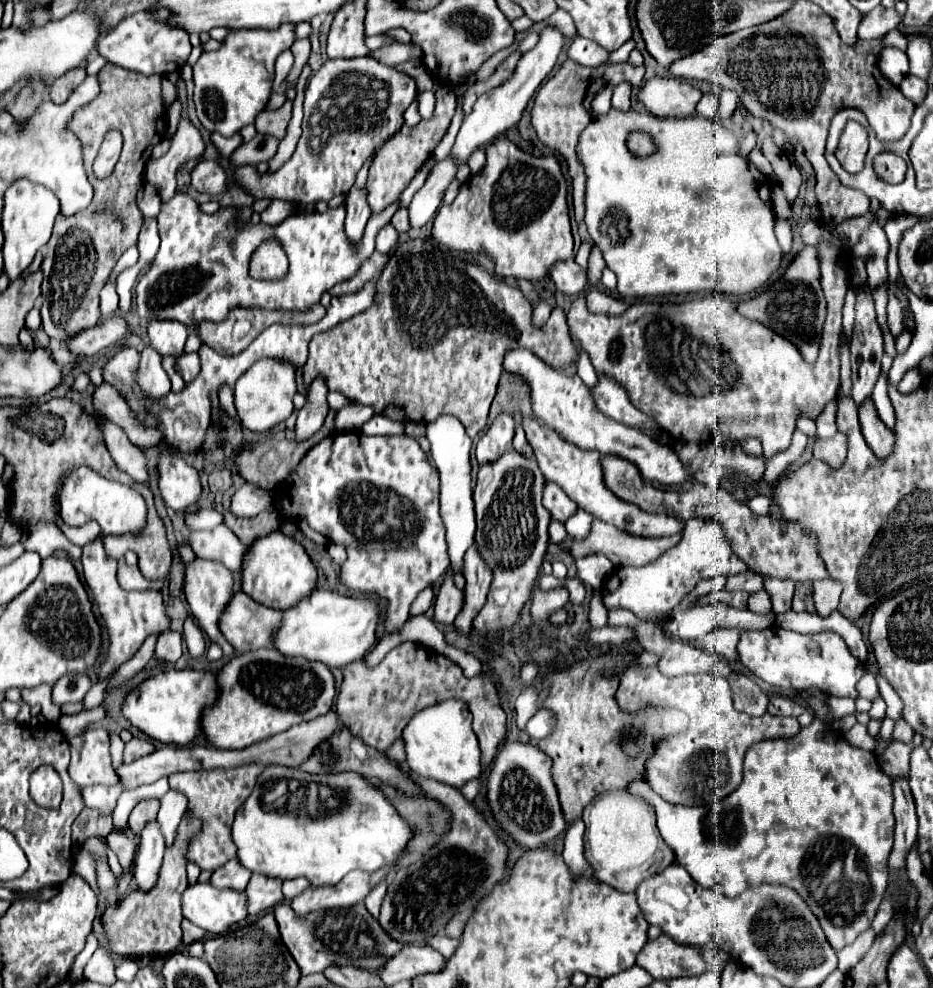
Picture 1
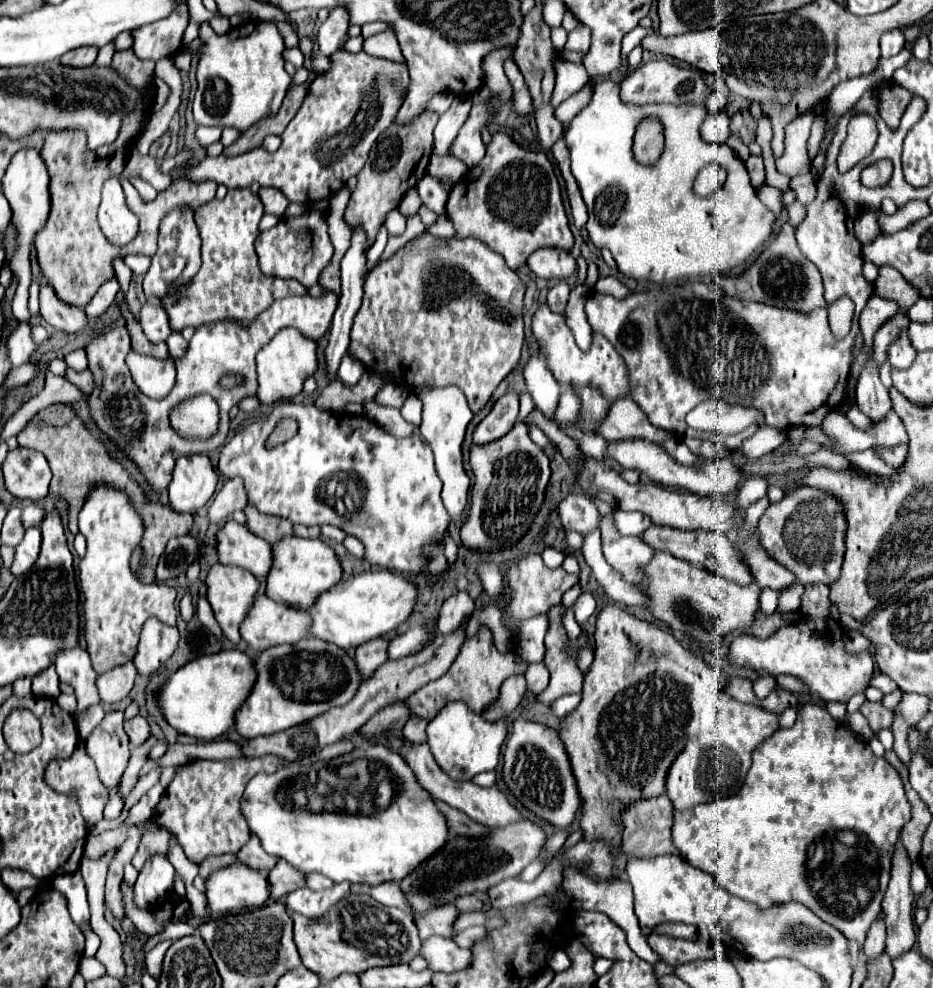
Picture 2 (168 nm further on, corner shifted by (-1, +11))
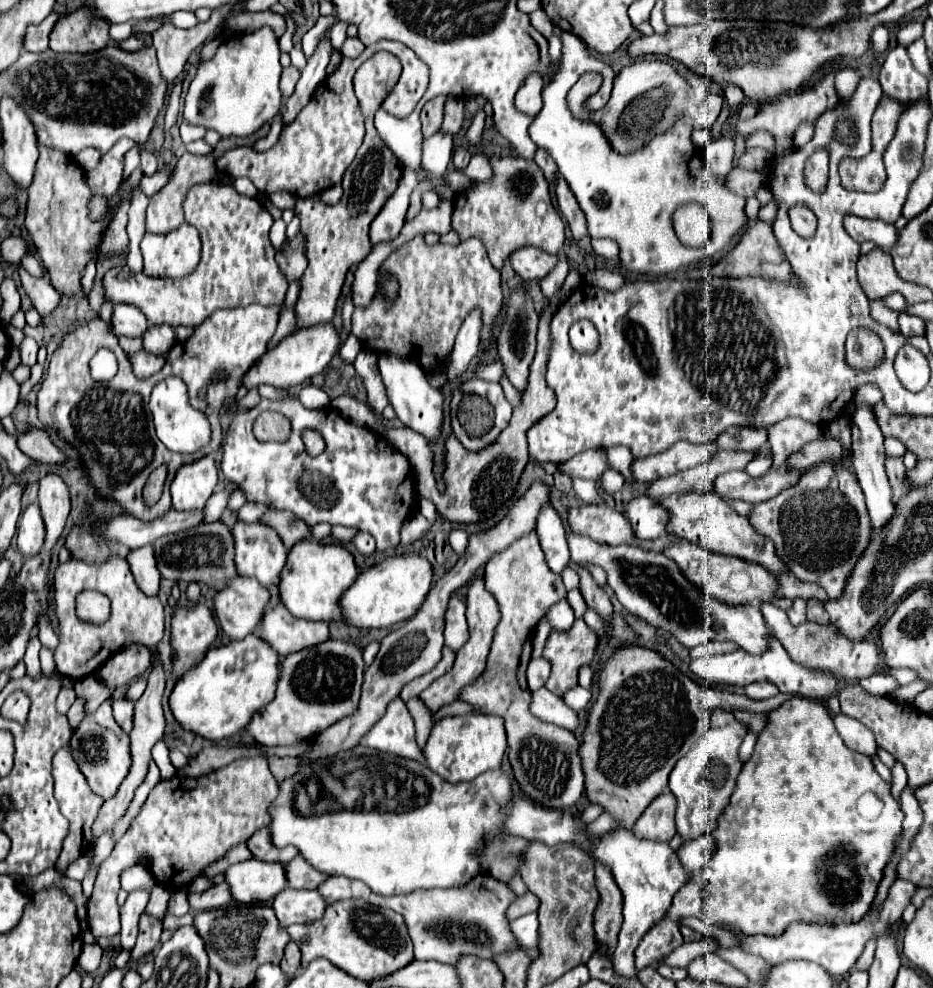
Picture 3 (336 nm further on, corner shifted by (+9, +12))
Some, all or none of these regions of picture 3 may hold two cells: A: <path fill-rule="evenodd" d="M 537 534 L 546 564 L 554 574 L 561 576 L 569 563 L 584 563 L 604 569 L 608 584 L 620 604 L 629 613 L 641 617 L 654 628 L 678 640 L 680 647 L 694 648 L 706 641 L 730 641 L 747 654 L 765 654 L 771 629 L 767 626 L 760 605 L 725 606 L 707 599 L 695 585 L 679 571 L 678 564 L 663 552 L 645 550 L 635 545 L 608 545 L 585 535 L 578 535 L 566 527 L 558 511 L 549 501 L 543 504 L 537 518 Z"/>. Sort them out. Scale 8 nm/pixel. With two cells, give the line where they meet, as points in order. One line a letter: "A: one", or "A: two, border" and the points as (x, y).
A: two, border (568, 529), (565, 532), (565, 541), (571, 561)

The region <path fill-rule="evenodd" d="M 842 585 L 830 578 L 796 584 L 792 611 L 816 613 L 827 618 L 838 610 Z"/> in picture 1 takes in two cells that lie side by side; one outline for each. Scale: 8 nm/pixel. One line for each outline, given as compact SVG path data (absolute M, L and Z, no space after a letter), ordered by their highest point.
M830 578L812 582L812 585L816 612L820 617L827 618L833 611L838 610L842 585Z
M805 581L797 583L792 599L792 611L816 613L813 592L812 582Z

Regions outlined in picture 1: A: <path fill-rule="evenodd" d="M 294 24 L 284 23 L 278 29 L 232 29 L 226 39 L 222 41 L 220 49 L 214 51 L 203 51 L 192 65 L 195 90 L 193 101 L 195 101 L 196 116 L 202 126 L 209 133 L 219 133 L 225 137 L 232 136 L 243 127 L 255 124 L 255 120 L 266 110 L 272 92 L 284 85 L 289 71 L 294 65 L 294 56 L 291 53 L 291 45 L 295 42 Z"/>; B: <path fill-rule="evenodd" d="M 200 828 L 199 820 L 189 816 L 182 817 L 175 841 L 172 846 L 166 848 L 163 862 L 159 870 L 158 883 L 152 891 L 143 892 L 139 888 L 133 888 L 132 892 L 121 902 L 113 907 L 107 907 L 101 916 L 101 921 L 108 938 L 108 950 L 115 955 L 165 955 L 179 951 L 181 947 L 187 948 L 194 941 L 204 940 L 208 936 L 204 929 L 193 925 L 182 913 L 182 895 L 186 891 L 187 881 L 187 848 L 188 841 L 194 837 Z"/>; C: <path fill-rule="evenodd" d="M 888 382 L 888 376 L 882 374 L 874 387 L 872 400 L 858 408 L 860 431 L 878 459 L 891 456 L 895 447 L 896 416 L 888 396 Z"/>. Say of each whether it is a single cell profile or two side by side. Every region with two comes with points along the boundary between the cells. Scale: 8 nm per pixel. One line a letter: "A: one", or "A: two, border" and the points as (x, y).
A: two, border (288, 50), (283, 50), (276, 57), (274, 63), (274, 89)
B: two, border (183, 917), (181, 920), (181, 943), (183, 946)
C: two, border (873, 400), (878, 417), (892, 433)

